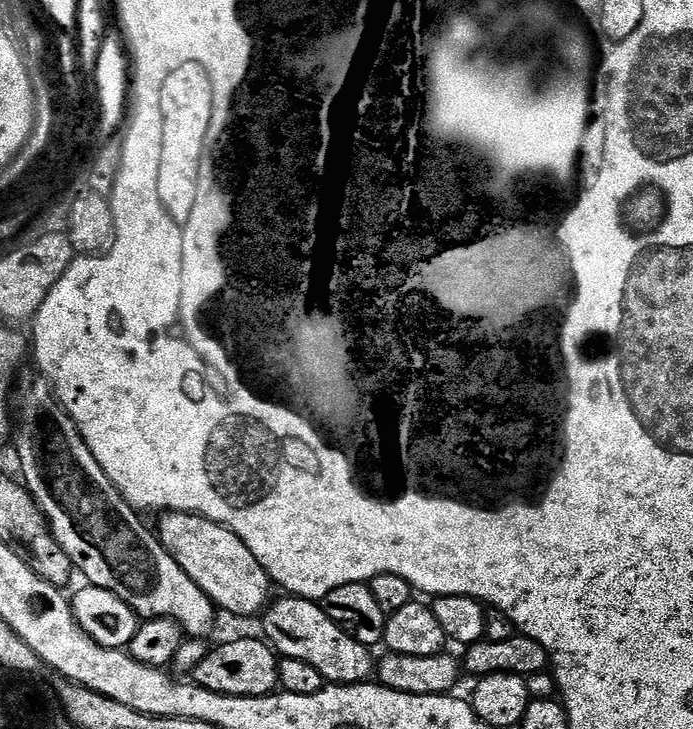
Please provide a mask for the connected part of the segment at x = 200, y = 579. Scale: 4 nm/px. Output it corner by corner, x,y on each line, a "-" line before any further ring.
165,511
160,520
160,544
182,566
184,573
212,600
217,609
236,616
263,613
269,603
270,581
266,570
250,554
246,542
229,528
198,516
195,512

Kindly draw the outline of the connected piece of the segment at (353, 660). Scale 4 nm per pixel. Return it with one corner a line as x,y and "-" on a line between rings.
291,594
280,600
269,603
263,613
263,639
274,646
275,651
283,658
298,658
310,662
318,674
324,676
329,684
363,684
374,672
373,649
367,644
360,644
350,634
346,634
329,618
323,607
314,600
302,600

